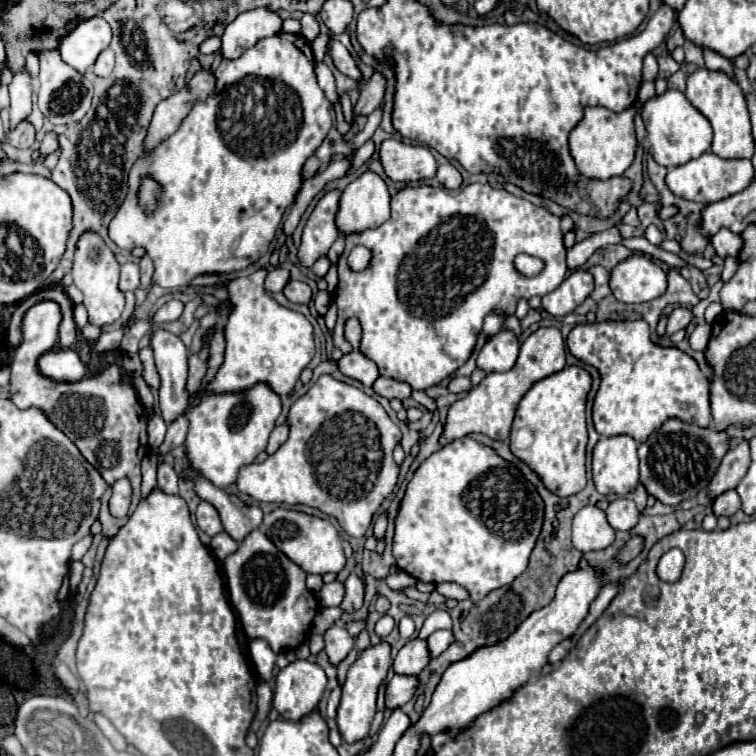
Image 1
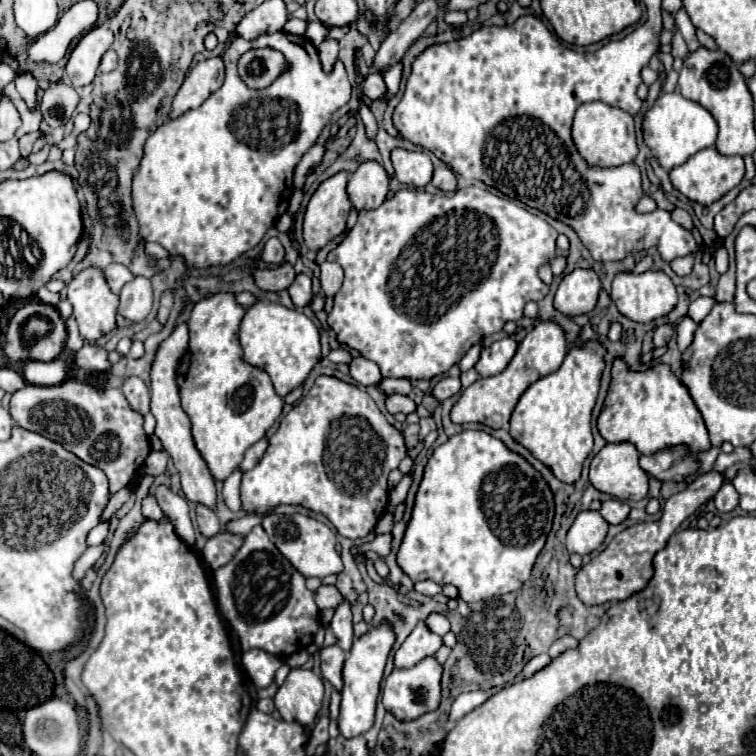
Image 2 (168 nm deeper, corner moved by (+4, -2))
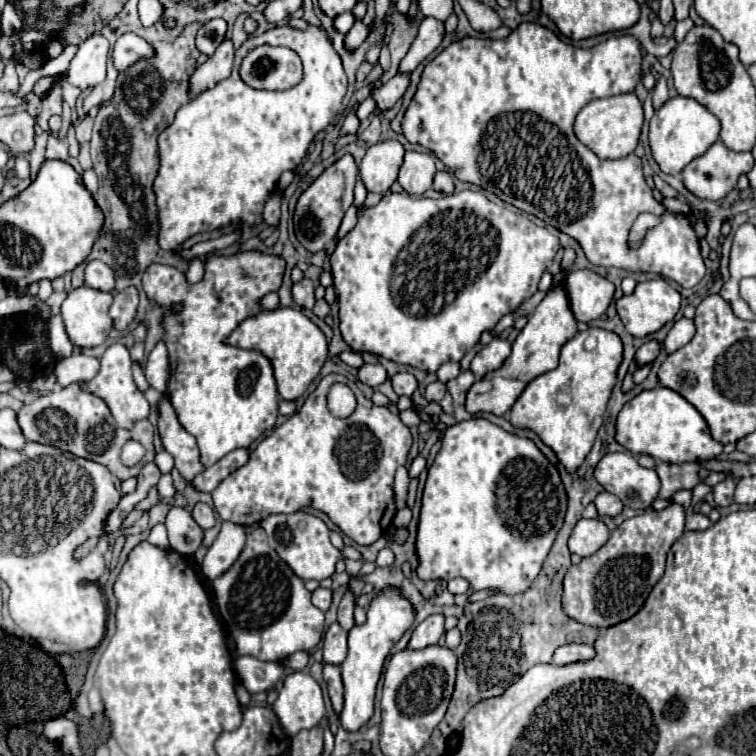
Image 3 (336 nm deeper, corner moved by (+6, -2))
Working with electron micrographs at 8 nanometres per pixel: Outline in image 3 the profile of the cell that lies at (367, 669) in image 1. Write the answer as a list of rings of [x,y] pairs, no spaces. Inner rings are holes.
[[[384,588],[374,594],[368,610],[366,610],[366,622],[360,626],[354,626],[348,632],[348,656],[344,660],[342,668],[342,680],[344,680],[344,708],[340,712],[340,724],[344,730],[354,732],[360,730],[374,712],[374,694],[376,684],[382,674],[384,660],[392,646],[402,638],[402,634],[412,626],[414,622],[414,604],[398,590],[398,588]]]

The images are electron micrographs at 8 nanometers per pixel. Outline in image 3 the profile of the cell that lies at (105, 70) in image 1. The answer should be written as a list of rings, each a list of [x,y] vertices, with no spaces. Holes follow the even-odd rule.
[[[128,32],[118,38],[112,58],[114,58],[116,70],[122,72],[122,70],[130,68],[134,62],[138,62],[142,58],[150,58],[150,54],[154,54],[154,48],[144,38]]]

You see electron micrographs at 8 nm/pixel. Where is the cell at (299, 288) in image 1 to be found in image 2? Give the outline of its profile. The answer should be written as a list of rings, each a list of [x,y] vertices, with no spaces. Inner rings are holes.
[[[298,274],[292,286],[288,288],[288,294],[294,302],[294,306],[306,306],[312,300],[312,282],[306,274]]]

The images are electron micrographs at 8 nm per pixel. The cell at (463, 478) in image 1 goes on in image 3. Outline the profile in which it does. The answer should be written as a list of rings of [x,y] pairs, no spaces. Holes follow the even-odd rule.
[[[472,418],[472,420],[460,422],[456,426],[450,426],[444,432],[440,452],[428,470],[428,480],[426,480],[426,488],[424,488],[424,496],[422,496],[422,510],[420,510],[418,538],[416,538],[416,552],[420,558],[418,576],[422,580],[452,580],[452,578],[460,576],[460,578],[466,578],[470,582],[472,590],[498,588],[498,590],[502,590],[502,594],[510,594],[510,596],[522,594],[530,588],[530,584],[538,576],[538,572],[540,572],[540,568],[542,568],[542,564],[544,564],[544,560],[546,560],[546,556],[554,544],[556,534],[562,528],[564,514],[566,514],[566,502],[568,502],[566,490],[564,490],[564,484],[560,480],[556,466],[548,462],[548,458],[538,450],[538,446],[530,438],[520,438],[516,434],[510,434],[486,418]]]

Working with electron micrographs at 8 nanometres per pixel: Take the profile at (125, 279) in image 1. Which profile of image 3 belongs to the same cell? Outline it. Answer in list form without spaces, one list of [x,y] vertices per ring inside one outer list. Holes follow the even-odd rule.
[[[90,262],[84,272],[84,286],[102,290],[102,292],[112,292],[114,290],[114,274],[104,262]]]

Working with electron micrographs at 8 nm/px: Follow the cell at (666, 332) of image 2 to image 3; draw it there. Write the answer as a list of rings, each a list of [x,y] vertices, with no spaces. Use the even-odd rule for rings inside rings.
[[[650,340],[650,342],[642,344],[642,346],[636,350],[634,360],[636,360],[636,364],[638,364],[638,366],[646,366],[646,364],[654,362],[658,354],[660,354],[660,344],[658,344],[656,340]]]

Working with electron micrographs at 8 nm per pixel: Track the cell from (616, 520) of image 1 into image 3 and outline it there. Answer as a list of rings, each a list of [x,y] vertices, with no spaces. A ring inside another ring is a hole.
[[[600,492],[596,496],[594,504],[596,504],[596,510],[598,510],[600,516],[604,516],[604,514],[606,516],[616,516],[616,514],[622,512],[622,502],[614,494],[610,494],[610,492]]]

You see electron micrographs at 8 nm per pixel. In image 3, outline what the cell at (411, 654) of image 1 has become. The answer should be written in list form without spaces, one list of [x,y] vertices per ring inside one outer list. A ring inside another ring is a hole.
[[[432,614],[422,624],[416,626],[416,630],[412,632],[408,648],[418,650],[418,648],[426,648],[426,646],[438,644],[442,634],[444,634],[444,616],[442,614]]]

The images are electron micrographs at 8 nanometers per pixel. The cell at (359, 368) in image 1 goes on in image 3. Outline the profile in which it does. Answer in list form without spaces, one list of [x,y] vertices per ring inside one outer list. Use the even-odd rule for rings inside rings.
[[[364,364],[364,366],[360,368],[358,378],[360,378],[360,382],[376,388],[376,386],[380,386],[382,382],[388,380],[388,372],[386,372],[386,368],[384,368],[382,364]]]

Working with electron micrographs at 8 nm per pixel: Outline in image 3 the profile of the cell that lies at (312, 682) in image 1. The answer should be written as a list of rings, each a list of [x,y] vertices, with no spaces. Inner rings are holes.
[[[292,672],[272,704],[282,730],[294,738],[300,730],[314,728],[324,718],[324,700],[318,682],[306,672]]]

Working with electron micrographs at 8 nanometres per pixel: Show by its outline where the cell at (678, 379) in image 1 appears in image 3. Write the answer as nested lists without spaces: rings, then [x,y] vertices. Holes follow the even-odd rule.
[[[662,386],[640,392],[620,410],[616,420],[616,440],[634,454],[648,454],[672,464],[694,462],[698,458],[710,460],[722,454],[722,444],[712,438],[702,414],[678,392]]]

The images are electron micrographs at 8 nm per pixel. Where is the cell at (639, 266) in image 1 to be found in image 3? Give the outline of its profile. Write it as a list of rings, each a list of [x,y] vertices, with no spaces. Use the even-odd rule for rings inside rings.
[[[658,278],[640,282],[632,296],[622,296],[616,302],[616,310],[628,334],[644,338],[670,322],[678,314],[680,302],[680,292]]]

